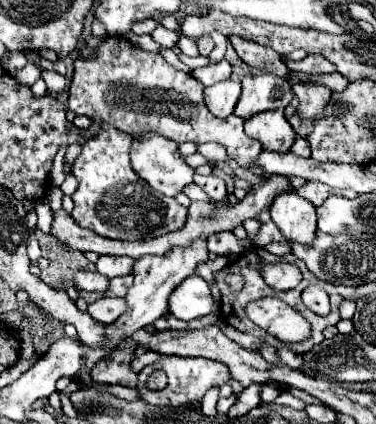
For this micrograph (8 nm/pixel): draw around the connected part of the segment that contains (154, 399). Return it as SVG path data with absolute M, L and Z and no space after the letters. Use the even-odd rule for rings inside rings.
M161 356L161 360L155 364L155 366L147 366L139 372L139 394L141 394L141 400L149 402L149 404L155 404L155 406L181 406L181 404L189 404L189 402L201 402L203 394L215 386L215 384L227 384L231 378L227 366L223 366L221 362L211 362L207 358L183 358L183 356ZM155 370L163 370L169 378L169 384L167 388L163 390L149 390L147 388L147 380L151 376L151 372Z

